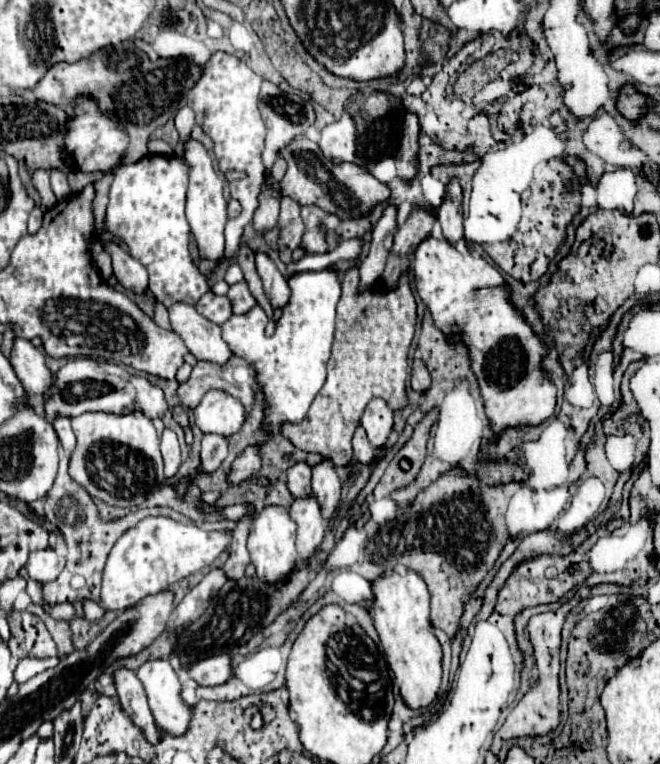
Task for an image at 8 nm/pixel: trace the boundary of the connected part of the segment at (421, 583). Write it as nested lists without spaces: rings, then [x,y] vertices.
[[[407,572],[405,576],[389,574],[373,582],[371,588],[375,592],[375,602],[371,604],[373,624],[381,638],[389,668],[395,674],[401,698],[413,710],[425,708],[437,698],[443,674],[443,650],[429,620],[429,590],[425,580],[421,580],[417,572]]]

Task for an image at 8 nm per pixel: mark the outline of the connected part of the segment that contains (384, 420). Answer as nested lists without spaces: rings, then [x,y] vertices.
[[[373,398],[365,408],[361,426],[365,428],[373,448],[383,450],[387,448],[387,440],[393,430],[393,410],[385,404],[385,400]]]

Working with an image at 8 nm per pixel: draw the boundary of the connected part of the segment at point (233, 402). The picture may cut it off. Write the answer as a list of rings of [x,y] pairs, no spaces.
[[[209,390],[195,408],[195,422],[205,434],[233,436],[245,420],[243,404],[223,390]]]

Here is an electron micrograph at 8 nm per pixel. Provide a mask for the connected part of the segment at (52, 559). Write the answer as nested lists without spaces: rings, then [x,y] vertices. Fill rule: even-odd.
[[[47,548],[45,552],[33,552],[33,556],[29,556],[29,564],[27,564],[29,576],[41,584],[55,580],[63,568],[65,568],[65,558],[61,558],[51,548]]]

